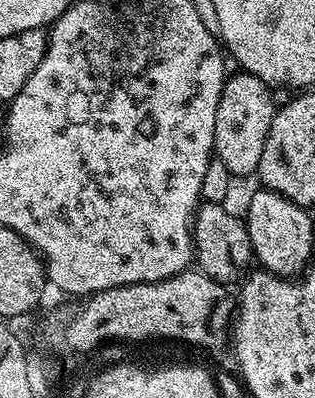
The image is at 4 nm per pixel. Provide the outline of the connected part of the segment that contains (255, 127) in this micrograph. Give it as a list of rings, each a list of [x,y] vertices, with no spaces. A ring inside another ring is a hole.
[[[243,72],[229,73],[224,80],[222,96],[218,100],[218,112],[214,112],[214,151],[232,176],[255,175],[260,169],[262,148],[270,132],[272,117],[277,107],[272,106],[273,91],[258,76]]]

